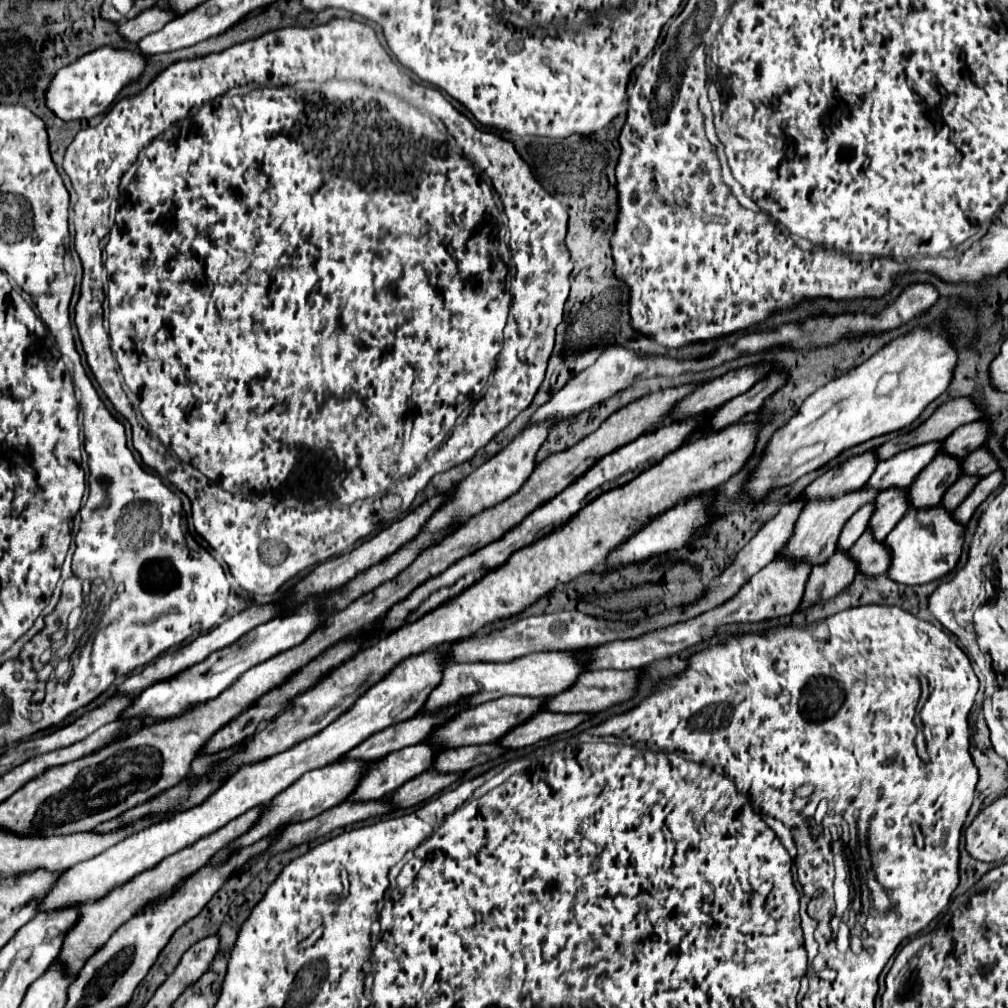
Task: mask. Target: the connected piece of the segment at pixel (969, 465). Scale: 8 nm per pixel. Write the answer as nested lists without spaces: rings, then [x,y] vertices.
[[[980,447],[980,449],[972,451],[970,455],[966,455],[966,459],[964,459],[964,473],[966,475],[986,477],[992,471],[996,471],[998,467],[1000,467],[1000,461],[988,447]]]

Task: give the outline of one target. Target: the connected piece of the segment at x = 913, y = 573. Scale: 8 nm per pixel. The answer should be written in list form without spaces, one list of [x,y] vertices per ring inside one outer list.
[[[934,505],[928,509],[908,509],[908,513],[886,537],[888,543],[892,543],[892,567],[888,569],[888,577],[898,583],[924,585],[948,575],[962,555],[964,537],[966,525],[958,523],[946,507]]]

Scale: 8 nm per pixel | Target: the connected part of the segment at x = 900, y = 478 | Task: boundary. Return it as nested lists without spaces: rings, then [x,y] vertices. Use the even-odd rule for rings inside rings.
[[[930,441],[880,461],[868,483],[872,483],[872,487],[880,487],[880,491],[894,485],[908,487],[918,477],[918,473],[942,451],[942,445],[944,441]]]

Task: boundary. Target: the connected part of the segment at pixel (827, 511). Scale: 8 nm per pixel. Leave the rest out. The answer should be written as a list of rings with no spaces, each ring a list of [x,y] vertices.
[[[858,487],[850,493],[844,493],[840,497],[826,497],[826,499],[814,499],[808,503],[796,523],[796,531],[788,543],[788,547],[780,555],[796,555],[796,559],[812,559],[812,565],[820,563],[820,559],[828,559],[832,551],[836,549],[838,537],[842,533],[844,523],[866,503],[872,503],[880,491],[872,487]]]

